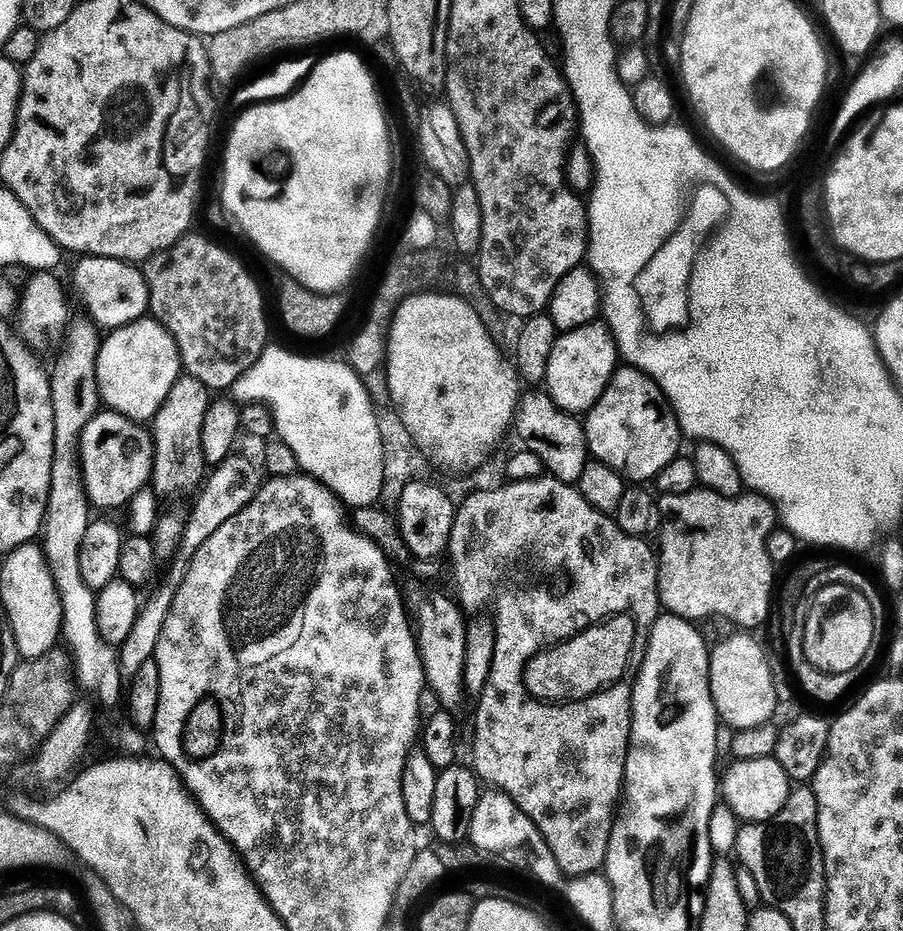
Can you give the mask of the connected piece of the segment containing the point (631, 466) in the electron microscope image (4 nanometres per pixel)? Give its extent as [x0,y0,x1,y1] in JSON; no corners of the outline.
[584,366,682,481]

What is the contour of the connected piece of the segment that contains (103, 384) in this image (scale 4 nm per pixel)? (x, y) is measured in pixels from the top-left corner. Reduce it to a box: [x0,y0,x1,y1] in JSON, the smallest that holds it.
[97,318,182,422]

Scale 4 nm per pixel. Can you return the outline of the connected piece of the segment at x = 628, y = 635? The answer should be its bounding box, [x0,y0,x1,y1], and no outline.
[524,614,637,702]

